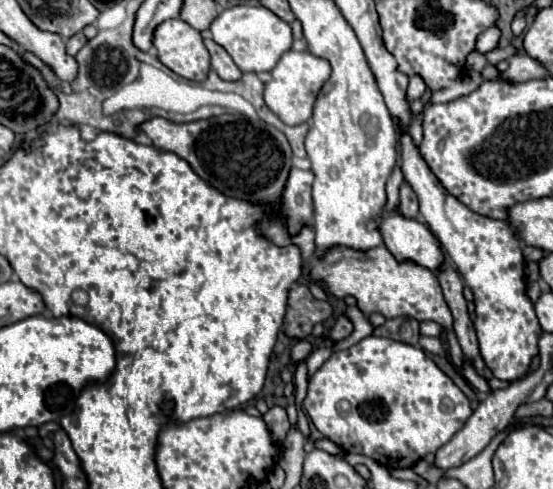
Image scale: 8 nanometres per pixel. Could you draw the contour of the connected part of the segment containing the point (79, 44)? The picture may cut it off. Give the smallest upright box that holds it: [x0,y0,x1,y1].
[67,32,87,56]

